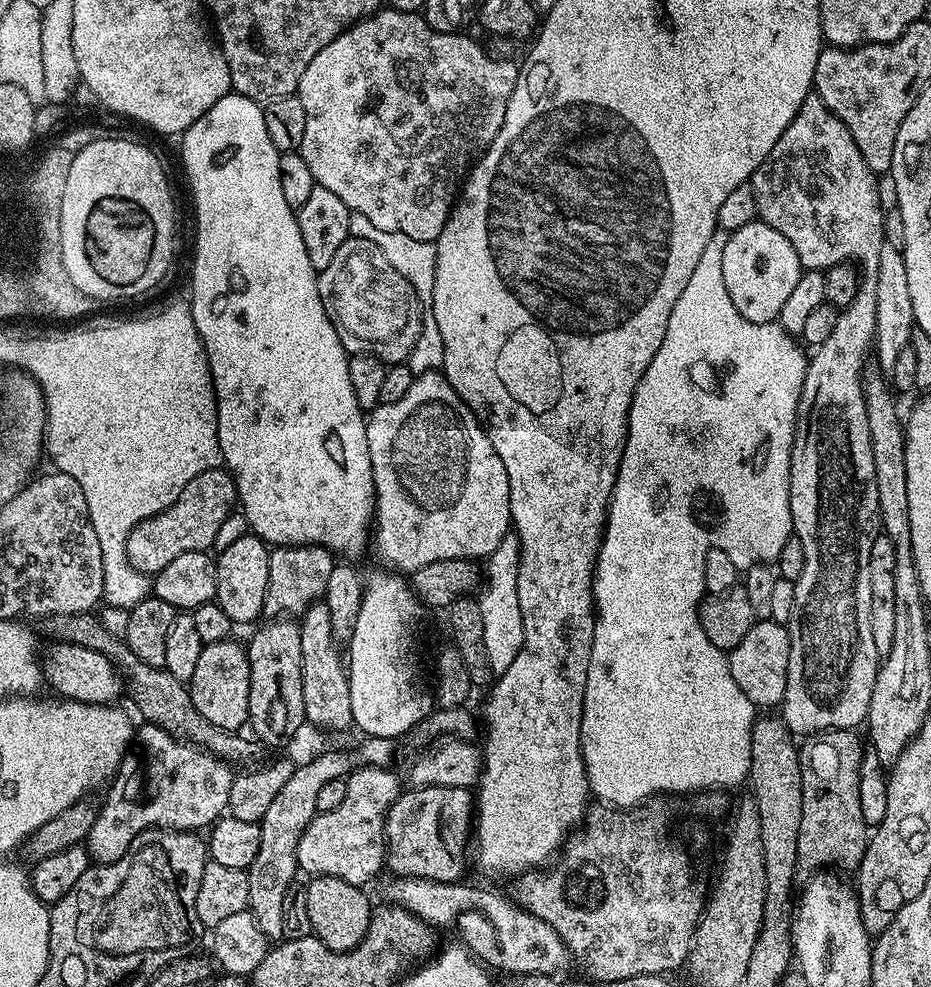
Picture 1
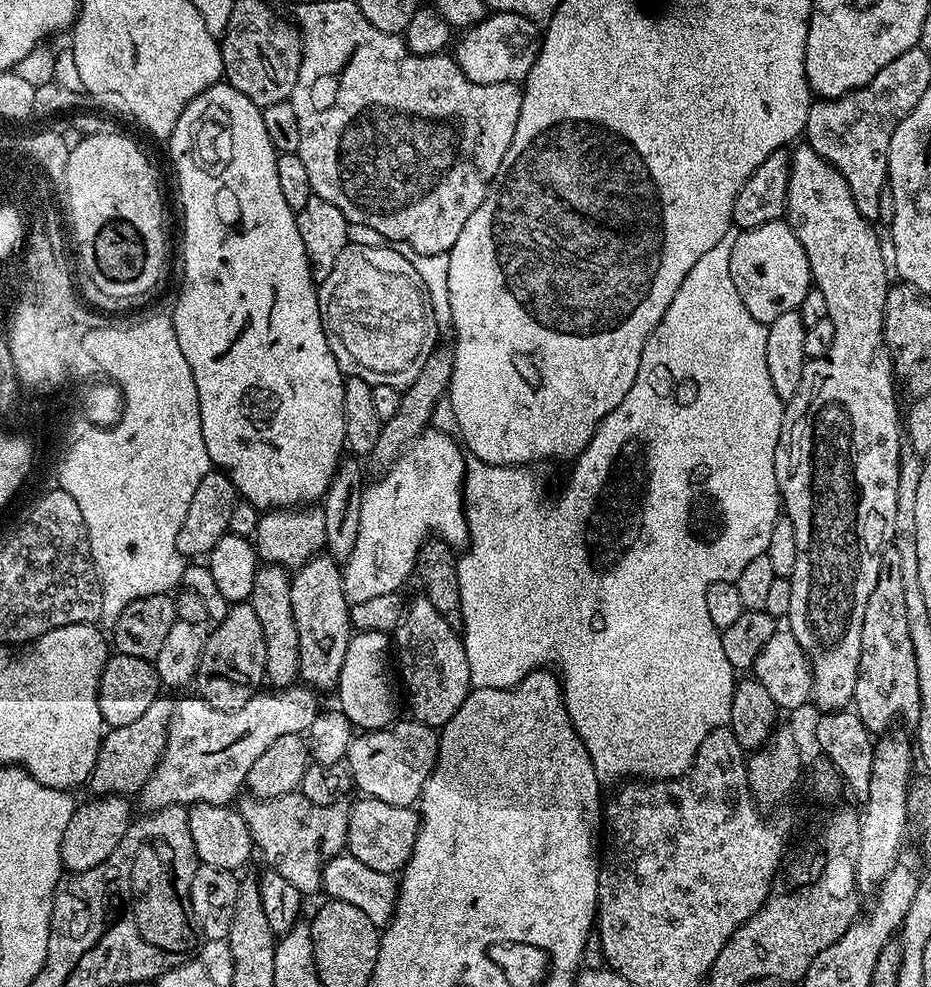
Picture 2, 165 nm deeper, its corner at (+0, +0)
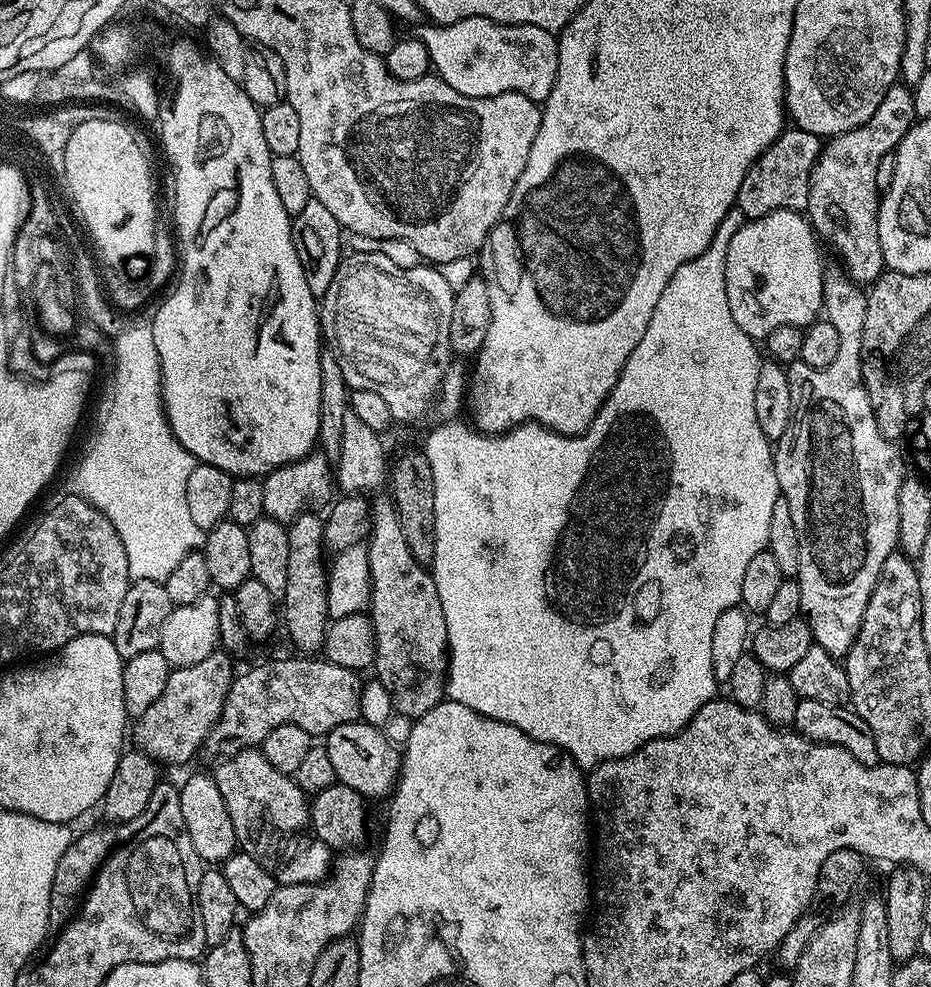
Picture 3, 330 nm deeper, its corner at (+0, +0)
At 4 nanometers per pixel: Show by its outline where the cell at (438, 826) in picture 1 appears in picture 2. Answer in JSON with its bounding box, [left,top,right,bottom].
[347,796,420,876]

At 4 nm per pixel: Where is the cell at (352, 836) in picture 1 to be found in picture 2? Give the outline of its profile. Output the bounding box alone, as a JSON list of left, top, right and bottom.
[238,791,348,897]

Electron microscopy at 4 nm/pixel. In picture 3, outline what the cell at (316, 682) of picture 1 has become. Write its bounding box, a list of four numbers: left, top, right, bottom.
[282,512,328,654]

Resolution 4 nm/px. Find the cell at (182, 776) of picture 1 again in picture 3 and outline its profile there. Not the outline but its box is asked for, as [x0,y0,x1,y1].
[204,655,362,758]

